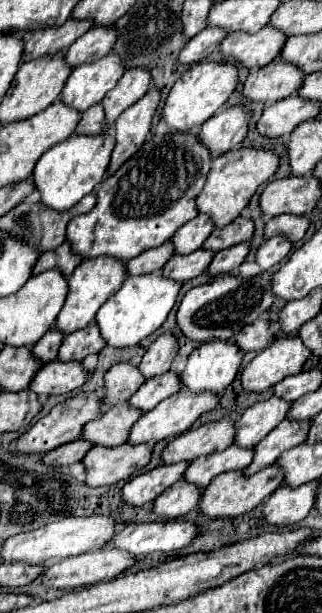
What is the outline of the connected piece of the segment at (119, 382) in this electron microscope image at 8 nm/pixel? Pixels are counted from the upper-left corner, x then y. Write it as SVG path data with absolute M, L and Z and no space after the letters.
M131 362L115 364L105 374L105 388L107 388L107 394L103 396L105 408L109 408L121 400L129 400L143 382L145 382L145 376L141 376L139 368L133 366Z

